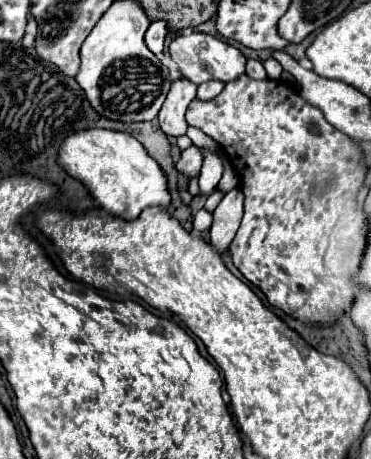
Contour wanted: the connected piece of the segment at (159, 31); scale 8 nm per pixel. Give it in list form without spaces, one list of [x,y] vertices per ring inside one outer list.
[[[154,20],[146,32],[146,46],[156,54],[160,56],[162,50],[164,50],[164,38],[168,34],[168,24],[162,22],[162,20]]]

